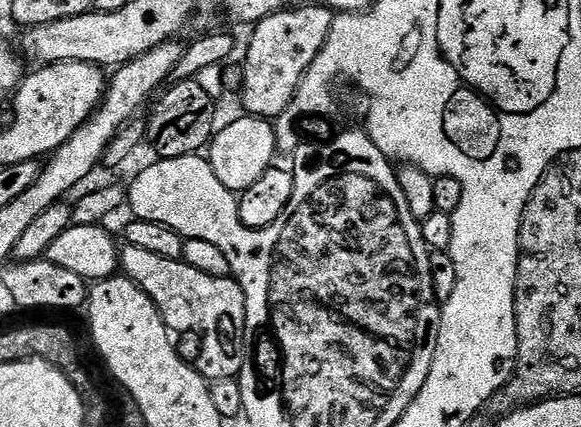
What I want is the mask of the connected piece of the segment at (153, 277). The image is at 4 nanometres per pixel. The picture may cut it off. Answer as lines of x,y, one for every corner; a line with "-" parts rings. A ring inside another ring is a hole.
124,245
120,249
119,264
122,273
130,278
131,281
136,282
151,297
153,304
159,309
159,314
162,316
163,322
167,325
168,330
174,332
176,335
192,334
193,337
199,338
199,355
193,358
194,368
199,374
203,375
204,378
210,380
212,383
223,379
238,379
241,368
245,364
249,353
249,335
247,333
247,297
243,295
243,289
239,287
239,283
235,281
234,277
218,278
217,276
205,276
205,272
197,272
197,268
193,268
188,262
182,260
165,260
165,256
156,256
153,252
145,252
145,248
133,248
129,245

